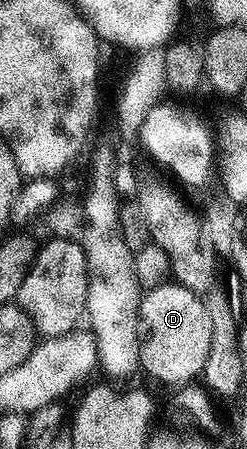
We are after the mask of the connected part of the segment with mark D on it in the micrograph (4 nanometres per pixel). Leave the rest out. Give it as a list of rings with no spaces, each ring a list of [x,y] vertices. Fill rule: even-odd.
[[[175,283],[147,290],[140,299],[140,369],[164,385],[184,387],[201,376],[210,355],[212,324],[205,298]]]

